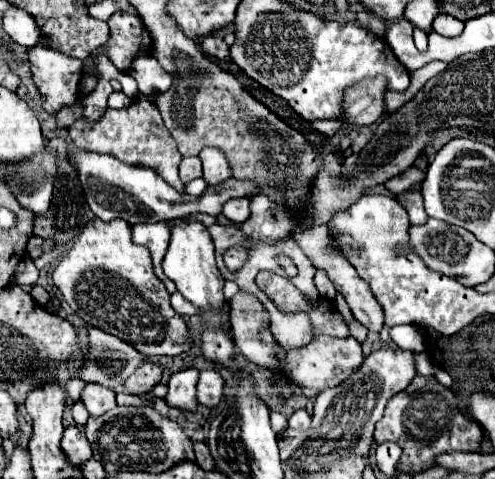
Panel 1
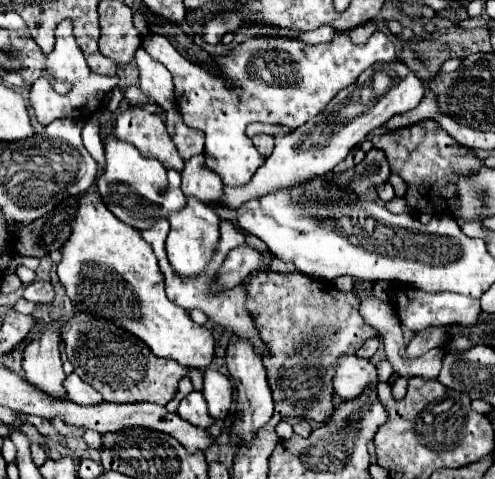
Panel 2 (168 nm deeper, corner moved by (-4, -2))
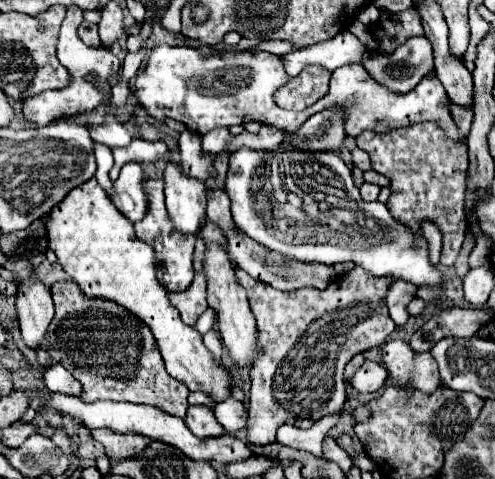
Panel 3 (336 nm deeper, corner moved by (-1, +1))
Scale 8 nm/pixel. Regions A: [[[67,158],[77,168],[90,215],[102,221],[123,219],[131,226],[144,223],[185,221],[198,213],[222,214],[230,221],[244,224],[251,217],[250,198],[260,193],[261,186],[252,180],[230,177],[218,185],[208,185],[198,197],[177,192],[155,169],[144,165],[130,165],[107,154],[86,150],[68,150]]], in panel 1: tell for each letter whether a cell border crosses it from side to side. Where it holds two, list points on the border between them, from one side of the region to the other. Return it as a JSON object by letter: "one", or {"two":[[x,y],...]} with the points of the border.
{"A":{"two":[[249,199],[247,197],[231,198],[221,208],[221,213]]}}

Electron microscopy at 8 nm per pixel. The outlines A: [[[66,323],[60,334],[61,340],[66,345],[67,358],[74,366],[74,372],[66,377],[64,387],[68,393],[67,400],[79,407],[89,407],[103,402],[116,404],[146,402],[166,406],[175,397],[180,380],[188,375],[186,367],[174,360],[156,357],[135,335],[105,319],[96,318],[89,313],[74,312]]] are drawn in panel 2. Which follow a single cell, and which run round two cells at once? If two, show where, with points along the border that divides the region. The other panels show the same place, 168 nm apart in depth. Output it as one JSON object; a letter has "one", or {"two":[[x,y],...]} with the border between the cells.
{"A":{"two":[[73,373],[75,372],[84,381],[89,383],[101,395],[104,401]]}}

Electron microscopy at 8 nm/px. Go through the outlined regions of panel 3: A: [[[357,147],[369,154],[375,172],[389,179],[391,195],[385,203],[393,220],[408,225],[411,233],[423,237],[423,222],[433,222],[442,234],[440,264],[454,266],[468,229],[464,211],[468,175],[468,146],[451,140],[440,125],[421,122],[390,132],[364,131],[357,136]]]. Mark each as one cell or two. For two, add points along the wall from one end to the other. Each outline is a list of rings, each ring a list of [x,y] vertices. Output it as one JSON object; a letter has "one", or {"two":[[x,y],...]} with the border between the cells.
{"A":"one"}

